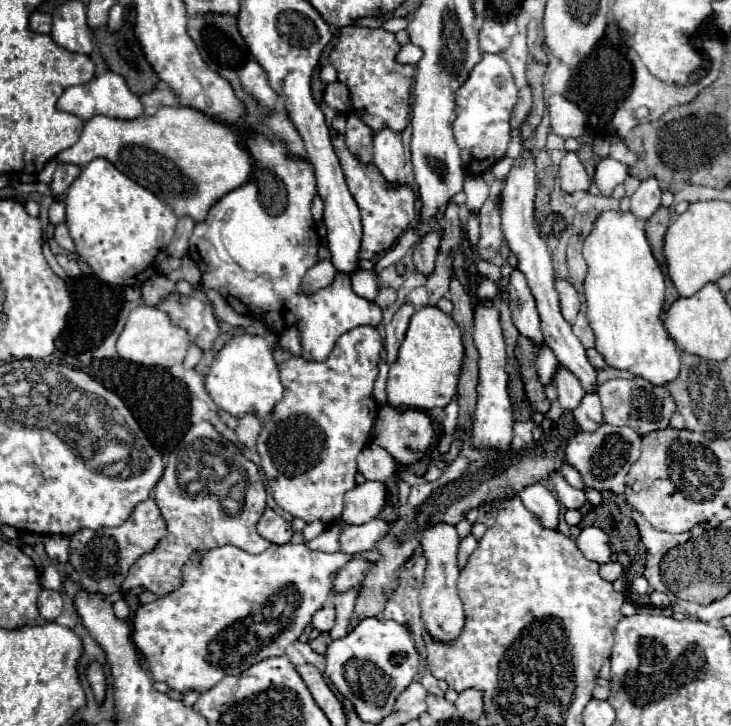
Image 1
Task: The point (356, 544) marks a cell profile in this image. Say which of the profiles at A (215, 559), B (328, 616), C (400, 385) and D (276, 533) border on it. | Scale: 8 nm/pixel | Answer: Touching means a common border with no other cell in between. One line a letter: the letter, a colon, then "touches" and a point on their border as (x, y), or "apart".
A: touches (347, 553)
B: apart
C: apart
D: apart

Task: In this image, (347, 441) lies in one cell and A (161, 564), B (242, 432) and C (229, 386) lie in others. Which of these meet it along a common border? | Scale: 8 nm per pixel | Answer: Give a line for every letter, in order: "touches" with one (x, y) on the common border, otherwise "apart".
A: touches (264, 480)
B: touches (258, 435)
C: touches (282, 393)

